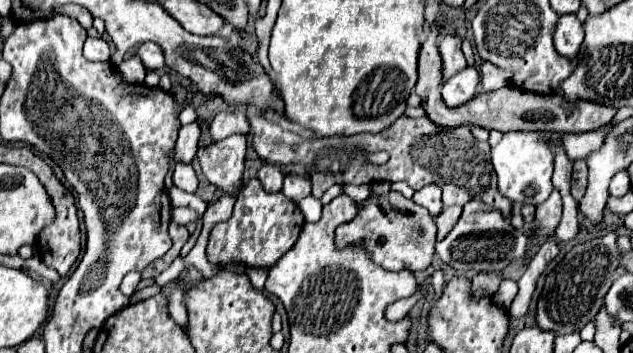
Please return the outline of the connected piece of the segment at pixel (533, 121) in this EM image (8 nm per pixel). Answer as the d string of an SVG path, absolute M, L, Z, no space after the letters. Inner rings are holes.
M430 25L428 37L422 43L420 57L418 57L418 83L414 91L422 97L422 107L426 111L426 117L442 127L458 127L458 125L476 125L484 129L498 129L502 133L508 131L550 131L550 133L584 133L584 131L596 131L604 125L608 125L616 111L614 107L604 107L590 101L576 101L566 103L560 93L554 95L534 95L526 93L518 87L504 87L490 93L480 93L470 103L462 107L446 107L442 103L442 97L438 93L438 83L442 85L442 57L438 53L438 25Z

